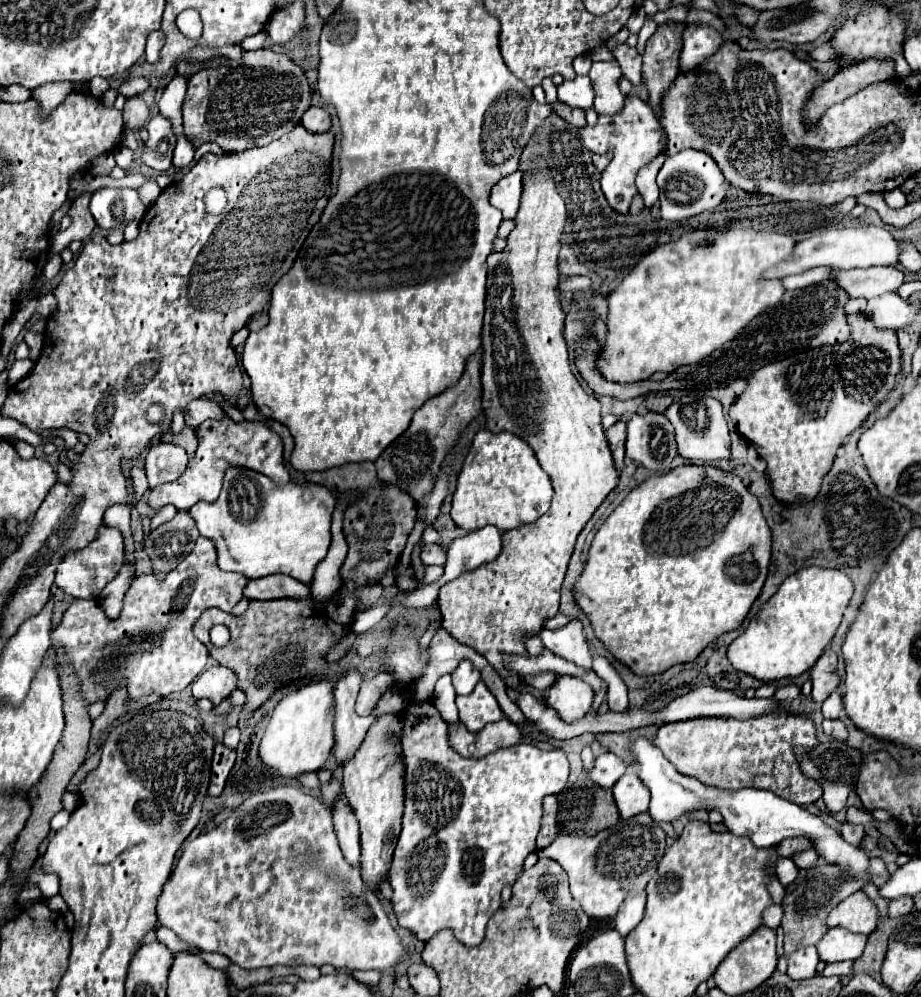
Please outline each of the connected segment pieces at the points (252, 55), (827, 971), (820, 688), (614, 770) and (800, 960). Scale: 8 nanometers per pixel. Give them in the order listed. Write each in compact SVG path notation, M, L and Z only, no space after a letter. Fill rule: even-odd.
M271 49L245 51L241 61L227 61L221 67L207 67L191 75L187 81L187 95L183 101L183 131L193 147L203 143L217 143L225 151L243 151L251 147L263 147L291 131L309 107L309 83L301 67L297 67L287 55Z
M839 961L839 963L827 963L823 969L823 975L837 975L837 977L847 977L853 975L853 961Z
M825 649L823 655L817 659L817 663L811 669L811 683L813 693L811 697L817 703L823 703L835 689L837 689L837 653L833 649Z
M603 753L595 759L595 765L585 771L585 777L589 777L591 781L595 781L601 787L613 787L617 783L617 779L625 773L627 763L621 761L617 755L613 753Z
M805 947L789 955L789 969L787 975L791 979L811 979L817 973L817 963L819 963L819 953L817 947Z

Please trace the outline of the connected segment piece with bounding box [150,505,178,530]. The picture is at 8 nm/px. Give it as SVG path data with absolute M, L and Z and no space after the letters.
M173 505L164 506L158 513L156 513L150 520L151 530L156 529L159 525L170 521L178 510Z

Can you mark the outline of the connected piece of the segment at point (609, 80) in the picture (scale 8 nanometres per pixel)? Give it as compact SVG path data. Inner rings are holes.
M593 63L589 77L595 87L593 109L597 111L597 115L617 115L625 103L625 95L617 87L617 79L621 77L619 65Z

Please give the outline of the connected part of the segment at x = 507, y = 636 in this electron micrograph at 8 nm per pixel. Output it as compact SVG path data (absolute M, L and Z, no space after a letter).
M537 155L537 157L533 157L533 165L535 165L533 169L529 169L529 171L523 173L523 197L521 197L519 213L515 217L515 229L507 237L505 249L499 251L499 253L491 253L489 259L487 259L487 303L485 303L485 325L483 325L483 345L481 345L483 347L483 357L481 357L481 365L483 365L481 367L481 385L483 385L483 409L485 409L485 417L487 417L487 427L491 431L495 431L495 433L499 433L499 431L511 431L511 433L519 435L521 439L525 439L533 447L533 451L535 451L541 467L545 469L545 473L551 477L555 493L553 493L551 507L549 507L549 511L545 515L541 515L533 523L525 523L521 527L515 527L515 529L509 529L509 531L503 533L503 555L499 555L499 559L495 559L495 563L487 563L487 565L479 567L479 571L471 571L467 575L461 575L459 579L453 579L451 583L445 583L441 587L441 591L439 591L439 607L441 607L441 615L443 615L443 629L449 635L453 635L459 643L469 645L477 653L481 653L499 671L499 675L505 679L505 683L511 685L511 687L519 685L519 679L515 679L515 675L507 675L507 671L503 671L503 661L499 659L499 651L527 653L525 651L525 645L523 645L523 635L535 635L535 633L539 633L541 627L543 627L543 619L557 613L557 609L559 609L559 587L563 583L563 577L565 577L565 571L567 571L567 563L569 563L569 557L573 553L575 539L577 539L579 531L585 527L585 523L591 519L591 515L595 513L595 509L609 495L609 491L613 491L613 487L617 485L617 479L619 479L619 473L613 467L613 457L611 457L611 451L607 447L607 439L605 439L605 433L603 433L603 427L601 427L601 405L599 405L599 401L595 397L585 395L583 387L579 385L579 381L571 373L569 355L567 355L567 343L565 343L565 337L563 337L563 319L565 319L565 313L561 309L561 297L559 297L559 267L557 267L557 257L559 257L559 249L561 249L561 233L563 233L563 227L565 227L565 221L567 221L565 203L563 203L563 197L557 193L551 167L545 163L545 159L541 155Z

